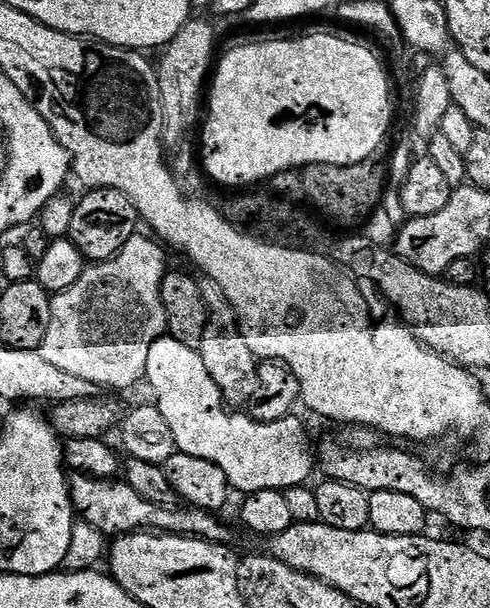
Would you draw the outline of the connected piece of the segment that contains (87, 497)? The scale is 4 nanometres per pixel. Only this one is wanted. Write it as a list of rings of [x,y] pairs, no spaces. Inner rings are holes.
[[[73,474],[69,478],[70,498],[75,514],[102,532],[106,537],[119,537],[128,533],[162,532],[184,537],[196,537],[202,541],[218,544],[231,544],[232,533],[228,526],[218,521],[209,510],[193,507],[167,507],[150,503],[133,491],[125,481],[92,480],[82,474]]]

